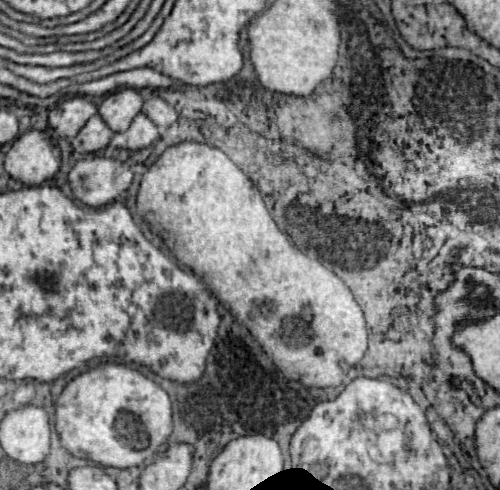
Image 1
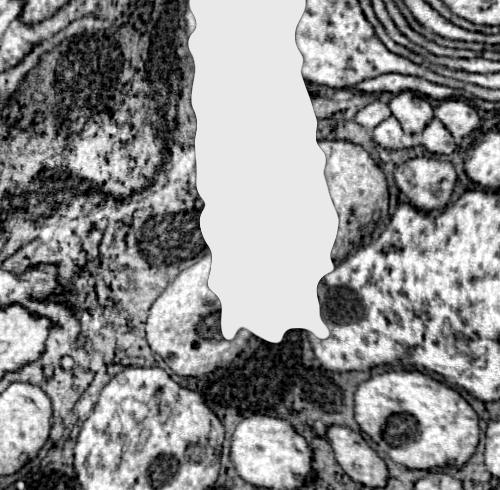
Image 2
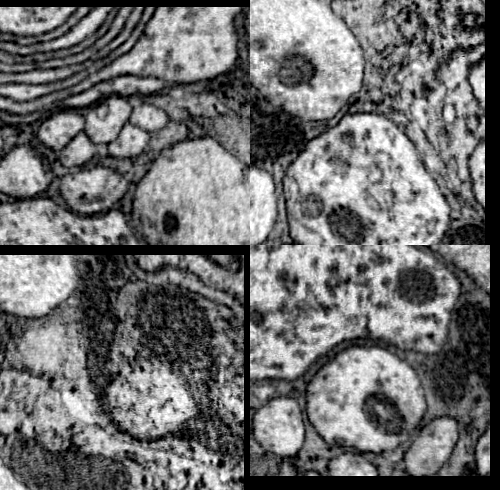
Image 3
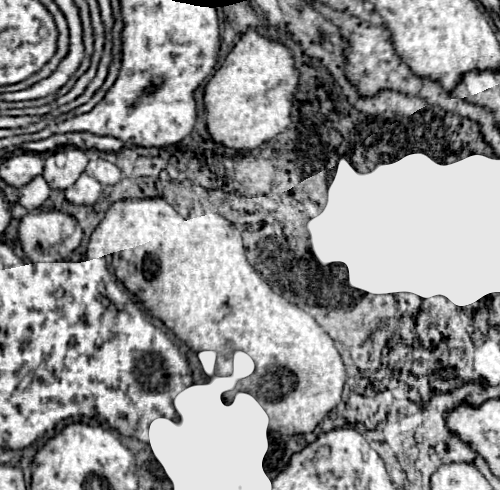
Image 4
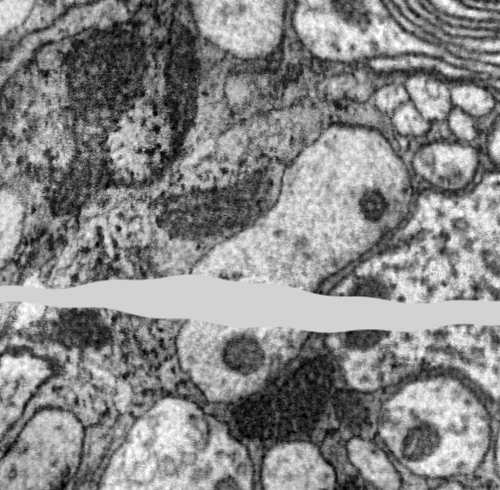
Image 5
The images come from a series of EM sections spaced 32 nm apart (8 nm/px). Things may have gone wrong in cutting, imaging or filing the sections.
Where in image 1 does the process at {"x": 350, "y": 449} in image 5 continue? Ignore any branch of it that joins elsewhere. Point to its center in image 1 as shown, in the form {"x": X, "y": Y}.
{"x": 167, "y": 475}

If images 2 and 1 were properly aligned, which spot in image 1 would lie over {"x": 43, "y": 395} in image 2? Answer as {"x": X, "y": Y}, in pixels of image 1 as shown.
{"x": 481, "y": 418}

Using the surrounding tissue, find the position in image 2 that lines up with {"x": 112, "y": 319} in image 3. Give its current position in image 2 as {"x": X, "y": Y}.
{"x": 148, "y": 67}

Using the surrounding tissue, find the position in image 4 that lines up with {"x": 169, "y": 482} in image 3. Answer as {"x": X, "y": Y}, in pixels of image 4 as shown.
{"x": 398, "y": 301}

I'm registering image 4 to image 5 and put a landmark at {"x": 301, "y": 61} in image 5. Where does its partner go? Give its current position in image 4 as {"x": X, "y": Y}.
{"x": 191, "y": 148}

